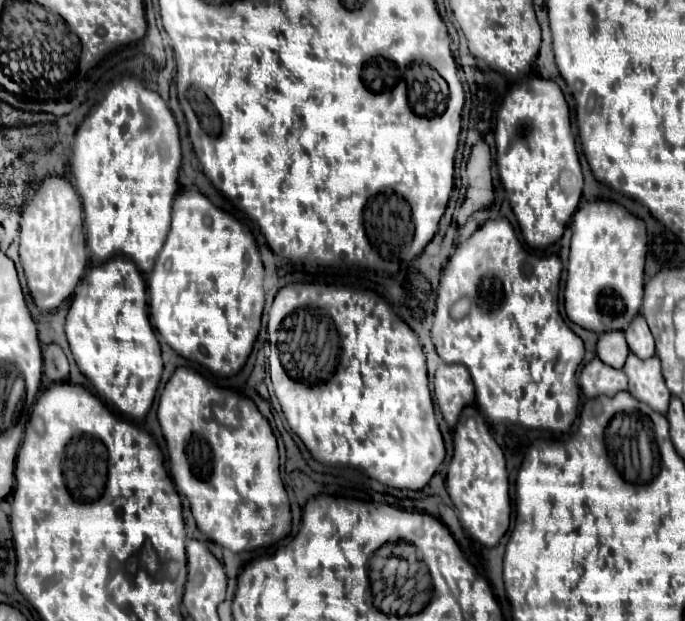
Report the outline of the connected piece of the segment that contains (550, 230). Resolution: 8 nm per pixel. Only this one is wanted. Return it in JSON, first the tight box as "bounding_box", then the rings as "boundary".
{"bounding_box":[496,79,582,249],"boundary":[[[526,79],[506,95],[496,123],[496,165],[524,241],[532,249],[556,243],[578,209],[582,171],[570,127],[570,109],[554,81]]]}

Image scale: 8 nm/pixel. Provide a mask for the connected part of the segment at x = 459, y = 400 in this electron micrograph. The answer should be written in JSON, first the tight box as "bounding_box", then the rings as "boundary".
{"bounding_box":[434,363,474,429],"boundary":[[[440,363],[434,375],[434,395],[444,421],[454,429],[460,411],[474,403],[474,383],[466,367]]]}

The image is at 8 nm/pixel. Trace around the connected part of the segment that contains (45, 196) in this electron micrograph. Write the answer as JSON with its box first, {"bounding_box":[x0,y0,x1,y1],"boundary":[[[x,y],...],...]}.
{"bounding_box":[20,177,86,311],"boundary":[[[46,177],[34,199],[22,211],[20,263],[28,279],[28,291],[42,311],[56,309],[66,301],[86,269],[86,241],[82,231],[82,203],[64,177]]]}

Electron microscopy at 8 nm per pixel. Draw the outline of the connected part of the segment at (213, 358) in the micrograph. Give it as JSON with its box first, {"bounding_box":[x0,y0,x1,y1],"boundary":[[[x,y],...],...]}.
{"bounding_box":[147,191,266,375],"boundary":[[[180,191],[168,239],[147,282],[150,323],[180,357],[194,359],[218,375],[242,369],[266,303],[264,265],[246,225],[214,207],[200,191]]]}

